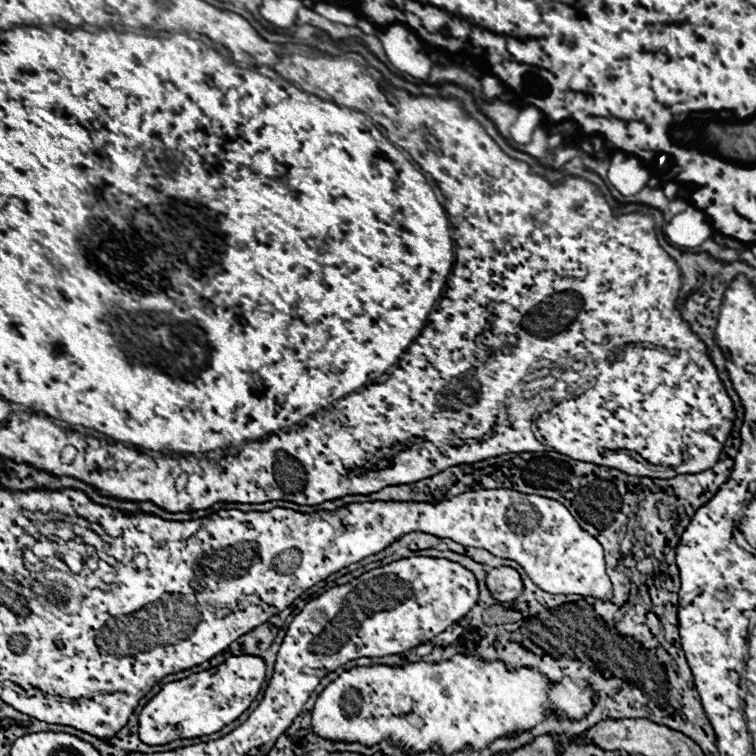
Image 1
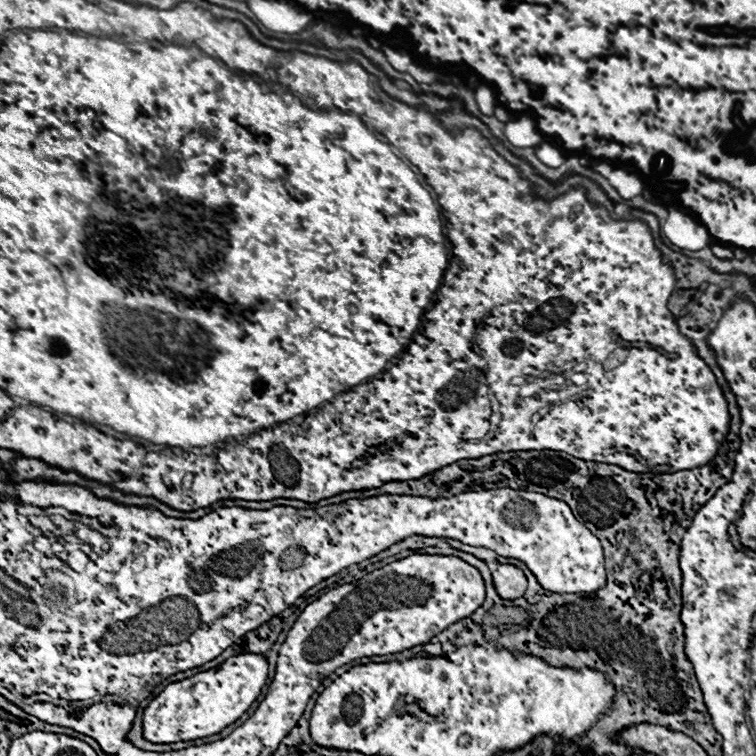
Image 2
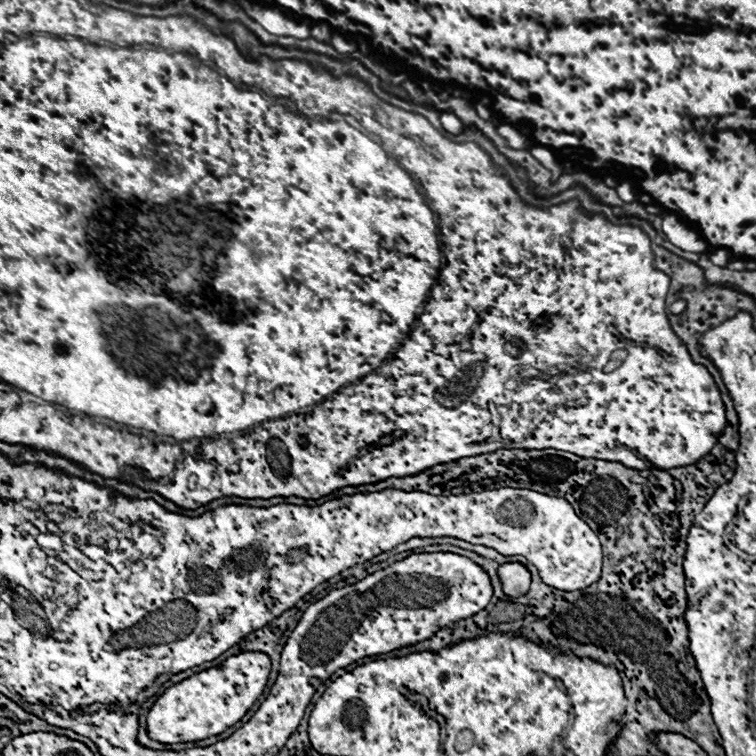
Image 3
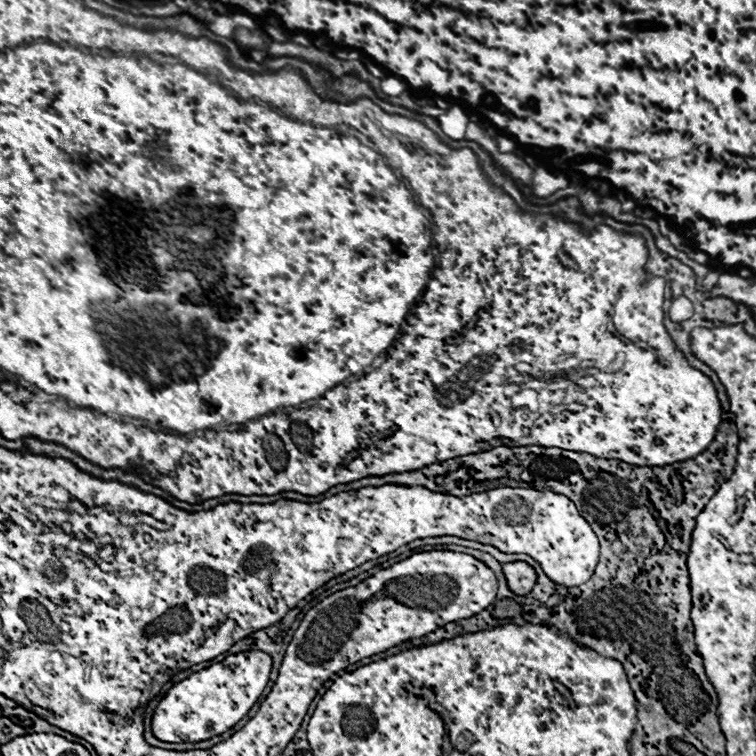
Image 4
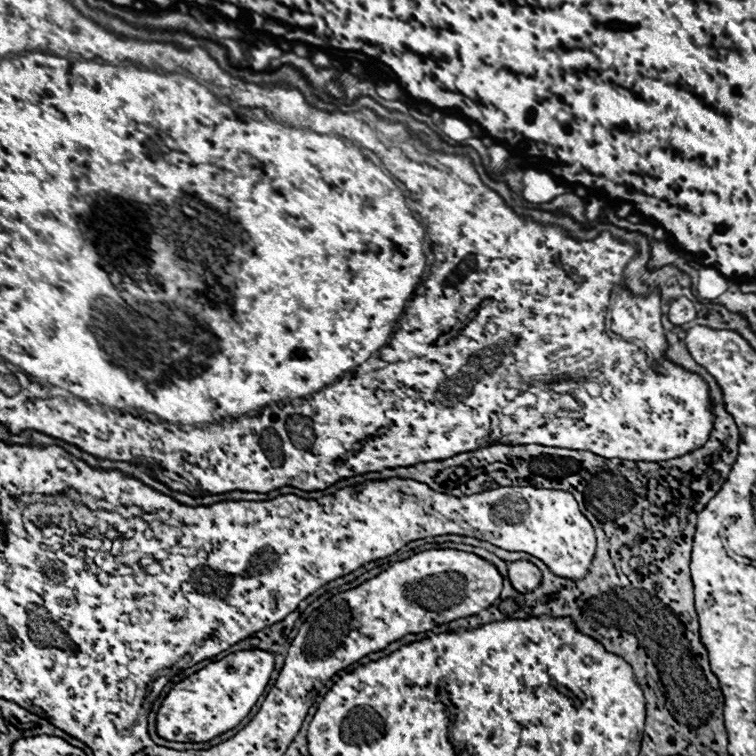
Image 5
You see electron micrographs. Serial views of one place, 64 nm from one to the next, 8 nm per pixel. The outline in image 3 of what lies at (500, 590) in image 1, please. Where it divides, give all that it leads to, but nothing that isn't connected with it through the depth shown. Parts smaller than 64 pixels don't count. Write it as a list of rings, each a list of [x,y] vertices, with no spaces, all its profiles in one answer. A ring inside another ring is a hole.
[[[518,562],[500,564],[498,576],[500,576],[502,588],[508,596],[522,596],[522,592],[528,592],[530,582],[532,582],[532,574],[528,572],[528,568]]]

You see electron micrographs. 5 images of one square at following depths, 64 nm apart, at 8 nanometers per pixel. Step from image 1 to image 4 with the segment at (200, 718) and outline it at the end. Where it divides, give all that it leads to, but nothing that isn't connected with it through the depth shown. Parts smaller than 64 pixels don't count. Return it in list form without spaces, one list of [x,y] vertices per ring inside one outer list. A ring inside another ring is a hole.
[[[262,650],[230,654],[218,664],[174,684],[152,716],[152,732],[162,742],[202,742],[230,730],[258,702],[268,684],[272,656]]]

